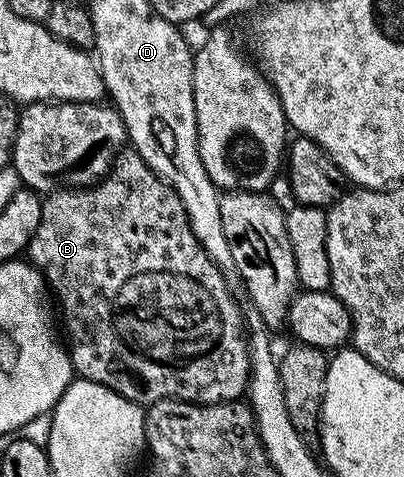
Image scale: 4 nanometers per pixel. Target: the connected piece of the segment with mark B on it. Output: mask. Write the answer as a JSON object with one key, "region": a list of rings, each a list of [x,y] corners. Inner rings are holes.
{"region":[[[134,150],[121,151],[112,161],[108,175],[99,182],[91,186],[58,188],[47,193],[43,202],[42,222],[38,222],[34,238],[30,238],[26,256],[40,269],[55,303],[57,300],[64,311],[63,331],[70,345],[72,367],[78,373],[79,379],[98,382],[102,386],[112,388],[130,402],[141,406],[173,398],[189,400],[192,404],[226,404],[239,401],[245,395],[250,377],[250,344],[246,339],[246,328],[244,332],[243,326],[240,325],[240,308],[228,293],[228,284],[220,273],[223,272],[221,265],[208,256],[207,250],[193,234],[178,194],[148,168],[140,155]]]}

